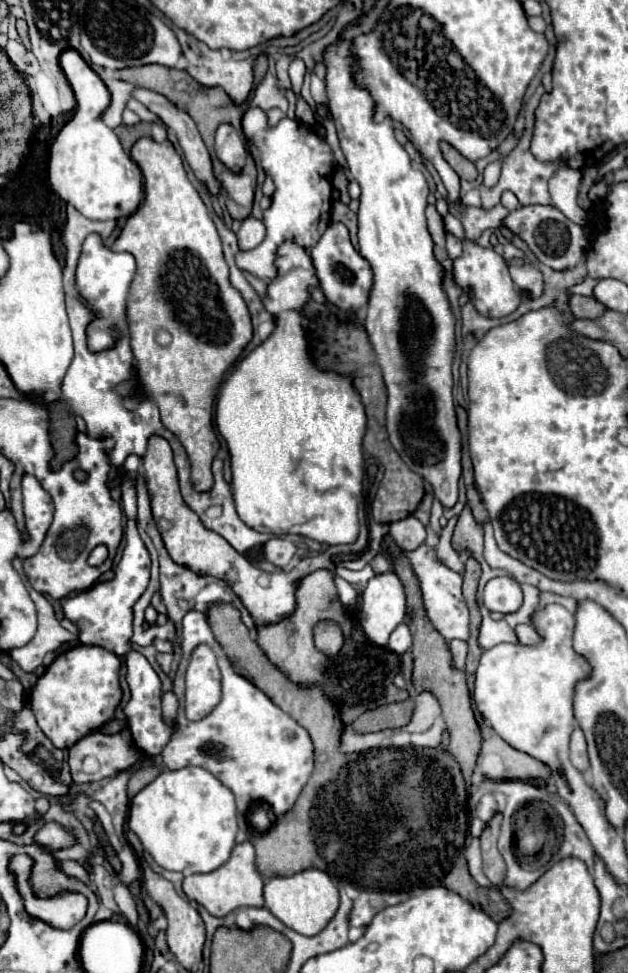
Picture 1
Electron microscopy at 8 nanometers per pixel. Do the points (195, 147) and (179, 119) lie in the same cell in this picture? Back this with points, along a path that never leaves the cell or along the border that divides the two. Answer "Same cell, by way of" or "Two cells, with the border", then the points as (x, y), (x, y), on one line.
Same cell, by way of (194, 147)

